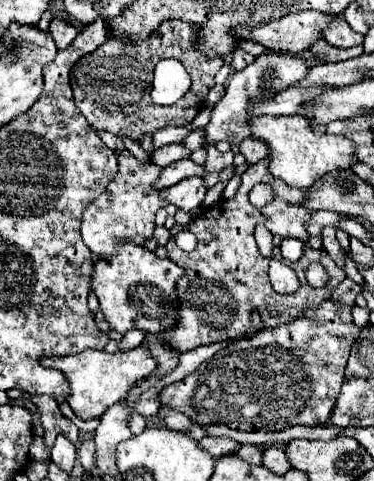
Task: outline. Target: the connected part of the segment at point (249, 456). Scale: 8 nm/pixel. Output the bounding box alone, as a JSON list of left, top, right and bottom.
[237,444,263,464]

